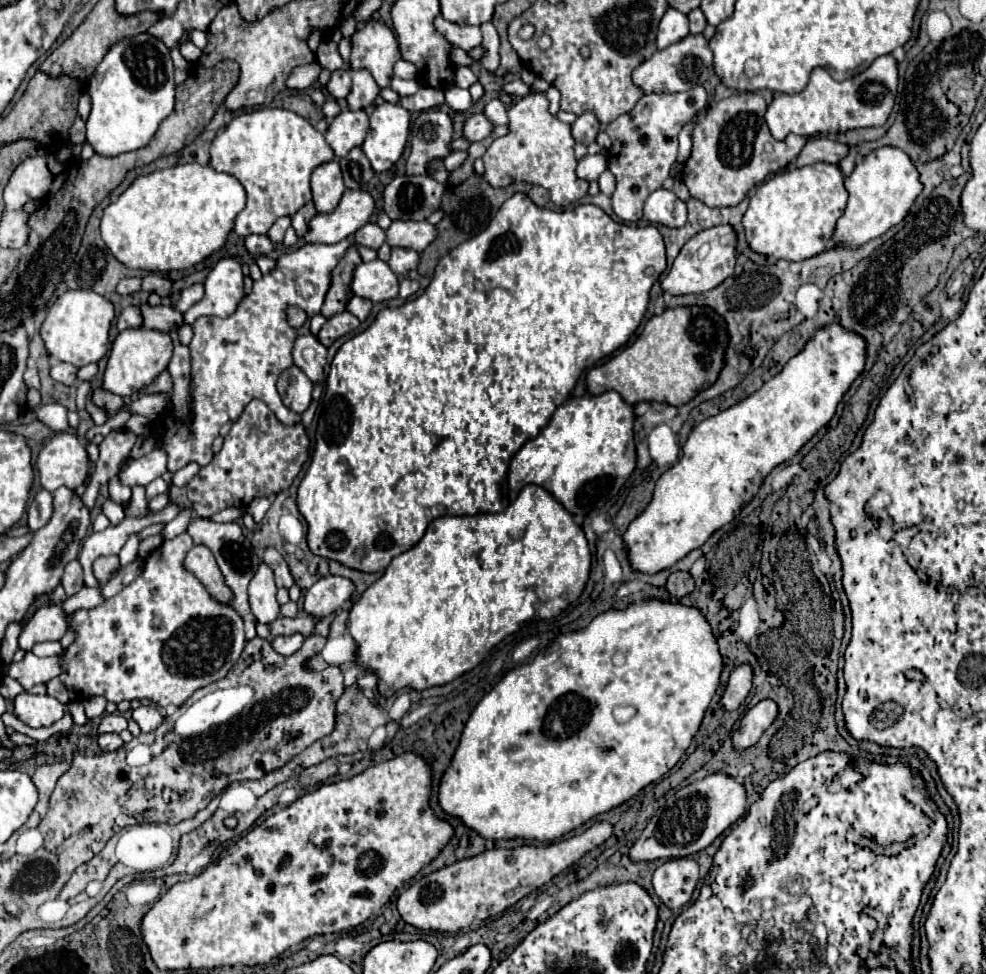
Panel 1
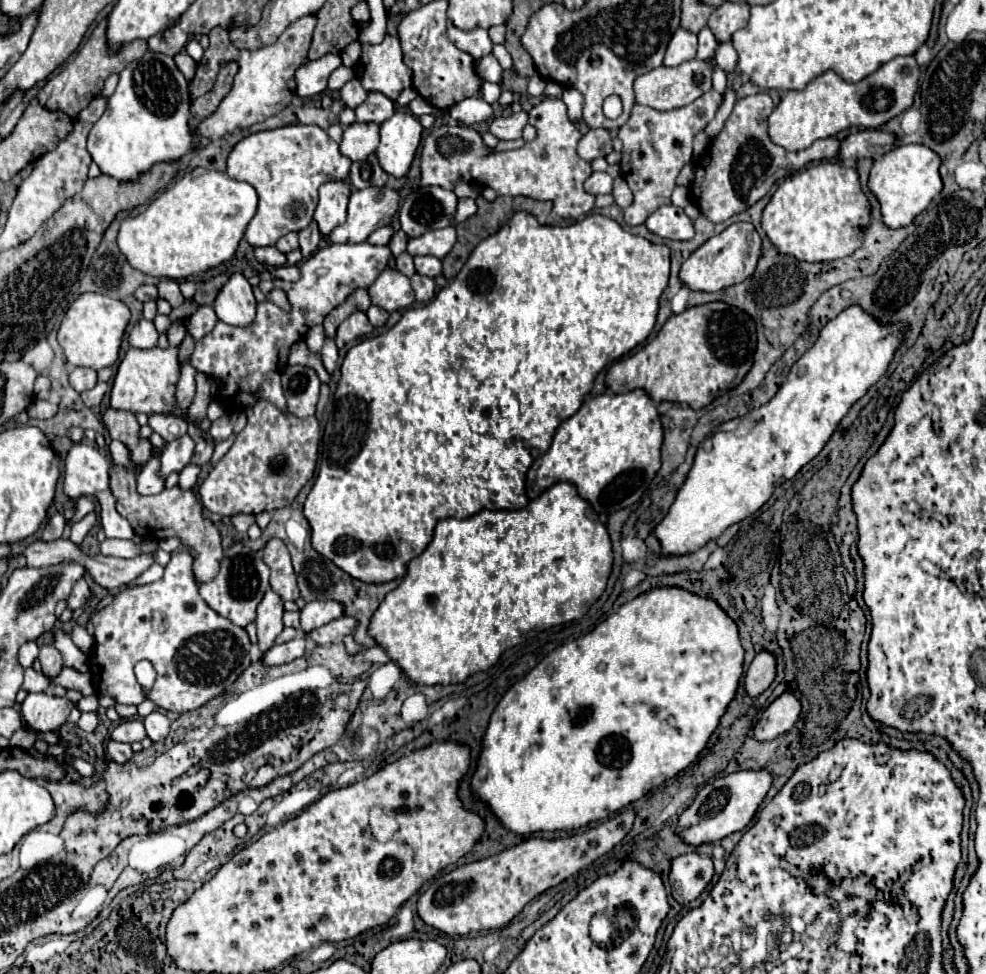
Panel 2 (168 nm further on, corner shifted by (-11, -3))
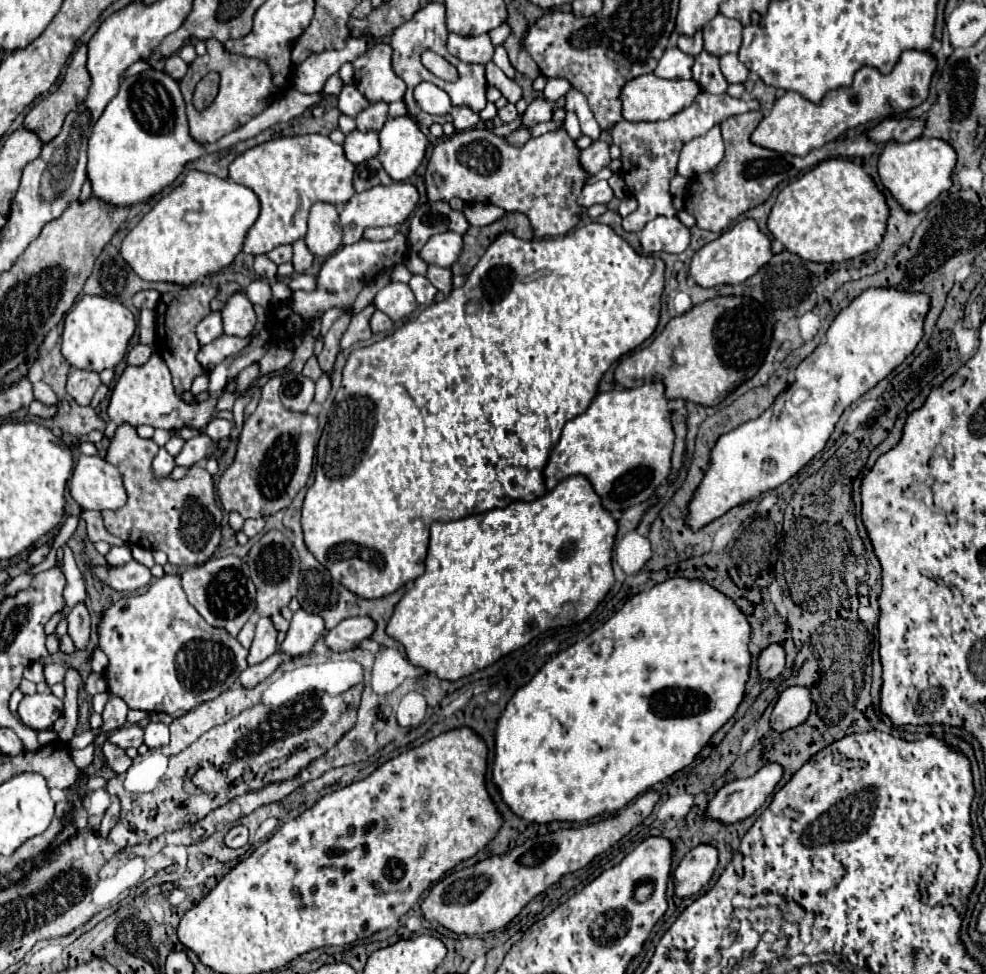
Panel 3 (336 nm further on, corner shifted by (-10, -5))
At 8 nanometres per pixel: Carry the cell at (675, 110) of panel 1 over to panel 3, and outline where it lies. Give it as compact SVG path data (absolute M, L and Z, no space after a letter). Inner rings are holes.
M701 91L687 109L679 111L671 119L665 119L665 121L637 121L637 123L621 121L621 123L617 123L611 129L611 133L613 133L613 143L619 145L619 149L621 149L621 163L623 163L621 171L623 173L619 171L619 175L623 177L623 181L627 185L627 193L635 199L639 195L639 207L623 219L623 229L637 233L651 219L655 219L659 215L665 215L665 217L675 215L677 211L671 203L673 197L669 193L669 181L677 175L677 161L679 161L681 147L687 141L691 141L699 135L705 135L713 125L719 125L727 117L737 115L737 113L755 111L759 107L761 105L755 99L733 99L727 93L713 95L713 93Z

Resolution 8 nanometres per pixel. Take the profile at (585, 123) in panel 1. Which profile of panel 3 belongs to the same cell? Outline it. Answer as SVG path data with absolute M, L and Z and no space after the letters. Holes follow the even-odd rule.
M593 141L587 149L581 151L581 165L585 171L589 173L597 173L603 167L607 167L611 163L609 157L609 145L605 141Z

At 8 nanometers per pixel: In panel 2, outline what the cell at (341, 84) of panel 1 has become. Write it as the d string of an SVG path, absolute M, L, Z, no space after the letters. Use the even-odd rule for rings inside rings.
M350 79L342 89L340 89L340 99L342 99L342 103L346 105L346 107L350 107L350 109L356 109L358 105L362 105L364 101L366 101L366 91L364 91L364 87L360 85L360 81L358 79Z

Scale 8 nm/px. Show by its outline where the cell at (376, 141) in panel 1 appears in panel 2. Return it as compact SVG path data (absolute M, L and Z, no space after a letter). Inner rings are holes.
M398 109L380 125L380 145L376 155L392 177L404 177L422 139L420 121L406 109Z

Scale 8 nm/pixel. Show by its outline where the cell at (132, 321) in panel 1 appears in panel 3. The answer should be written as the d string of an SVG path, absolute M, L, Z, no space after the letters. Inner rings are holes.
M137 343L133 345L133 349L127 353L127 363L129 365L143 365L147 363L147 359L155 353L155 345L143 345L143 343Z

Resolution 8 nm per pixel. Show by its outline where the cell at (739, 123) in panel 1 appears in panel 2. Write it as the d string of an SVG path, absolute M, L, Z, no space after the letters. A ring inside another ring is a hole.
M768 93L750 95L738 99L724 129L716 139L712 139L704 157L696 161L696 177L690 185L692 201L698 205L704 217L712 223L722 223L736 213L746 211L756 201L760 201L778 179L784 179L812 161L832 161L840 151L840 139L828 137L812 143L804 151L790 153L768 139L766 117L774 111L774 103Z

